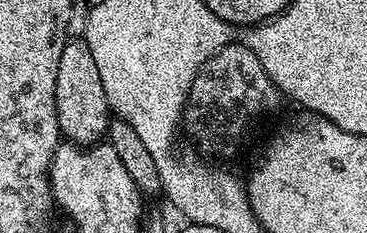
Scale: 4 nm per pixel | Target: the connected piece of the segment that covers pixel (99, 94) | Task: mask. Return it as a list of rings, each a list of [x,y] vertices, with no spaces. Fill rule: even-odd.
[[[69,39],[62,47],[62,63],[58,63],[58,87],[56,88],[56,110],[60,136],[65,142],[87,147],[95,145],[107,134],[110,110],[102,78],[94,64],[94,51],[83,39]]]

